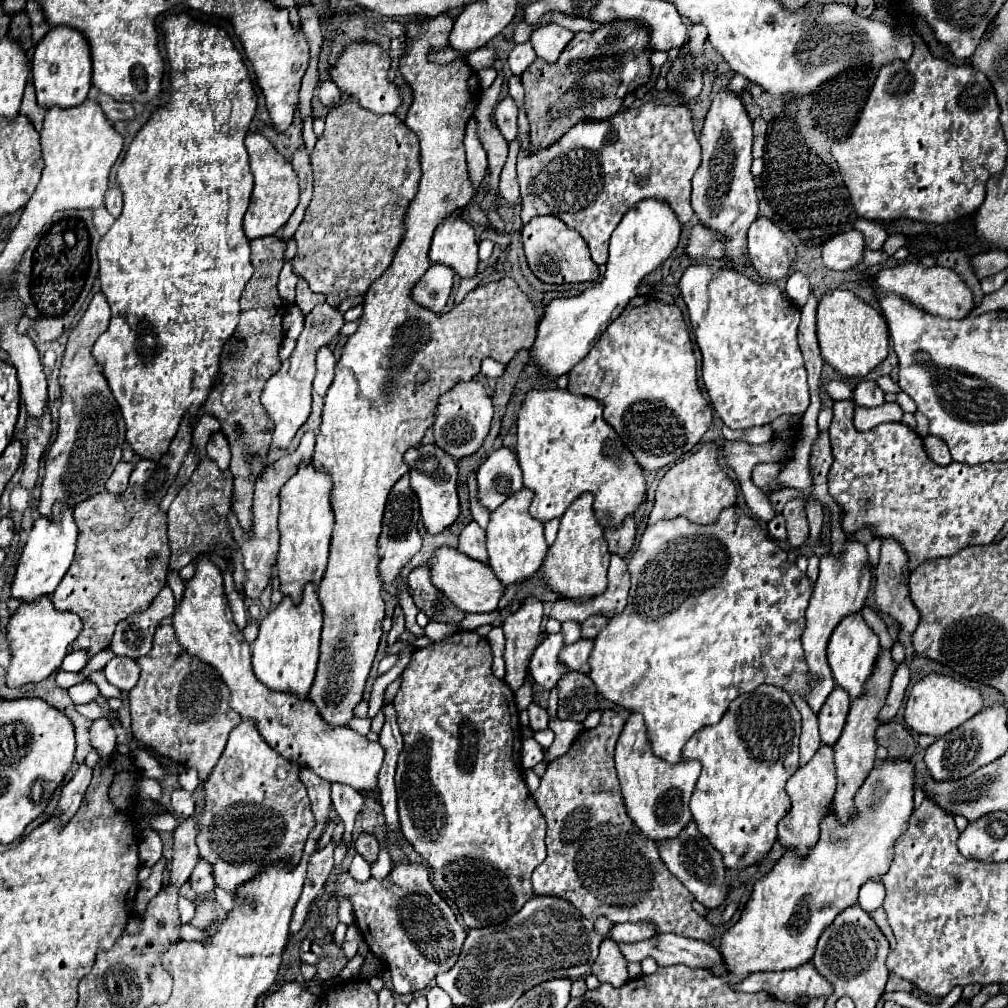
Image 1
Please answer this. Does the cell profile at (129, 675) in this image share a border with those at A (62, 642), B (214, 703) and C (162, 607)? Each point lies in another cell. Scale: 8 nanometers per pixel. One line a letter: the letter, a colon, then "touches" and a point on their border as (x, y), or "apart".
A: apart
B: touches (139, 674)
C: touches (125, 656)

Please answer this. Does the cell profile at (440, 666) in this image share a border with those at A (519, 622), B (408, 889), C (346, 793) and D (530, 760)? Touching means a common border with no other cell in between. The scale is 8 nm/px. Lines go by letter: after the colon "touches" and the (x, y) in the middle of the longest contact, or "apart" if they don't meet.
A: touches (508, 684)
B: touches (433, 884)
C: apart
D: touches (520, 756)

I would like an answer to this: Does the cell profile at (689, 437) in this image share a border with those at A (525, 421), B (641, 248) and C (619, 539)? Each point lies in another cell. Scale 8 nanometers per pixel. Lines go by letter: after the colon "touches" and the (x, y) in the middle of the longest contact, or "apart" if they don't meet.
A: touches (610, 424)
B: touches (602, 333)
C: apart

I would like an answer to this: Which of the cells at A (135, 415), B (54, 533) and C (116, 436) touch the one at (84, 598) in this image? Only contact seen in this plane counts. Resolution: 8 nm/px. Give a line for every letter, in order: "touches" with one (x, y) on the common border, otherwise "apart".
A: touches (170, 441)
B: touches (73, 554)
C: touches (89, 498)

